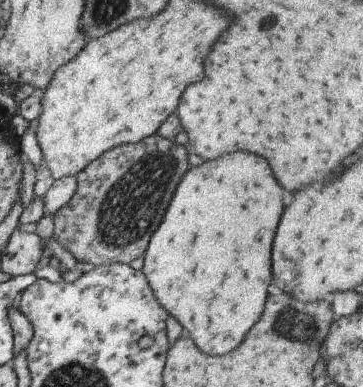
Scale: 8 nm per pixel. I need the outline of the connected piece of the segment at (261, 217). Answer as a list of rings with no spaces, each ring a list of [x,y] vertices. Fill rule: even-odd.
[[[224,154],[192,166],[180,178],[166,216],[148,242],[141,271],[160,306],[174,316],[182,328],[188,328],[188,334],[202,352],[230,352],[258,320],[270,284],[270,244],[282,208],[282,188],[276,184],[266,160],[256,154]]]

